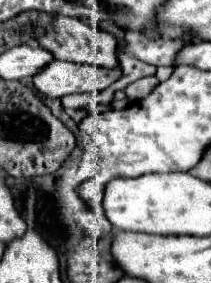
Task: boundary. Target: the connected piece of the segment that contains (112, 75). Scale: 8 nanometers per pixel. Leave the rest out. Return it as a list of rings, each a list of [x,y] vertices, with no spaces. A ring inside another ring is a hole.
[[[52,60],[44,66],[32,80],[34,88],[46,98],[62,98],[76,92],[98,92],[108,88],[120,78],[120,68],[108,70],[86,64],[72,64],[62,60]]]

